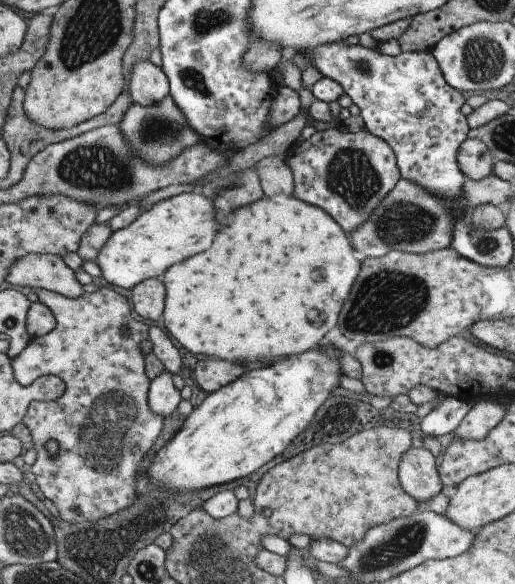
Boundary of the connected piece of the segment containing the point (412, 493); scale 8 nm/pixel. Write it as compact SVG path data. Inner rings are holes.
M409 447L398 465L398 481L403 491L417 503L443 492L433 455L423 447Z

